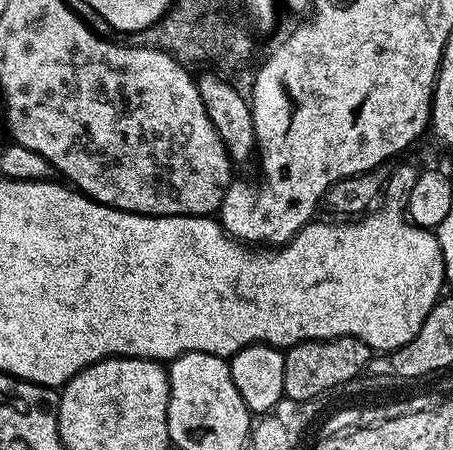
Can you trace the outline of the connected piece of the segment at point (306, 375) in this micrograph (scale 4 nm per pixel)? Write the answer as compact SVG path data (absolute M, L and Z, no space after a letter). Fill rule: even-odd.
M356 337L307 339L305 343L285 348L284 354L284 396L298 402L342 387L362 375L369 368L372 358L370 346Z

